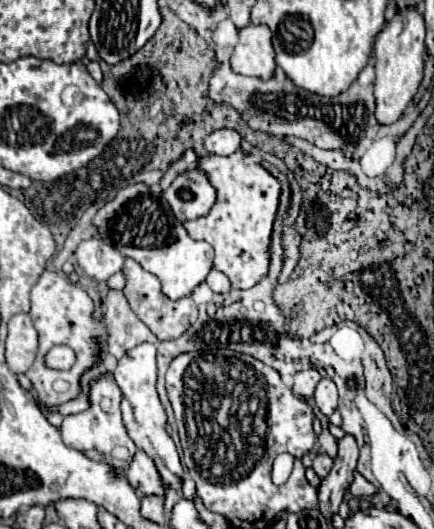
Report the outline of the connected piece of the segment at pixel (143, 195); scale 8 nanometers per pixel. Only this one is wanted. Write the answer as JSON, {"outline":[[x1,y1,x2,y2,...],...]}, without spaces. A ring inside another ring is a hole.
{"outline":[[142,183,122,189,114,201,106,203,98,211,94,225,100,233,102,225,106,225,116,249,138,261,148,273,156,275,162,283,162,293,174,301,188,297,212,269,214,249,206,241,190,239,182,223,172,215,166,199,162,195,154,195]]}

